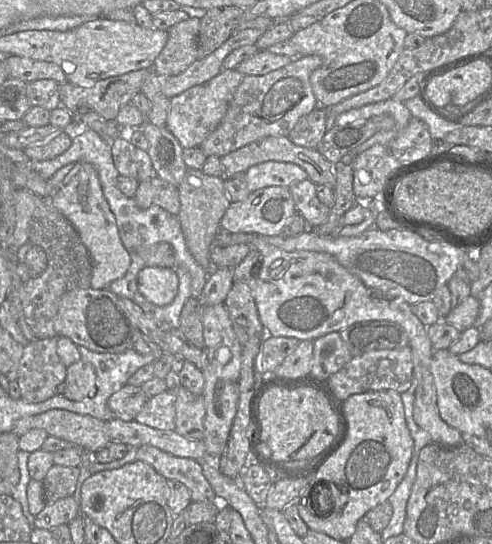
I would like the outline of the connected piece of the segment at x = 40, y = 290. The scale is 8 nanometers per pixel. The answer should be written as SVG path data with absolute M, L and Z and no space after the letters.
M41 197L30 220L28 237L33 245L41 247L47 256L47 268L36 278L25 278L21 300L28 325L37 339L59 337L56 317L63 296L75 289L91 287L93 262L90 253L73 225L53 205L52 197Z

